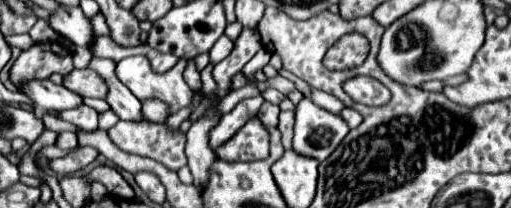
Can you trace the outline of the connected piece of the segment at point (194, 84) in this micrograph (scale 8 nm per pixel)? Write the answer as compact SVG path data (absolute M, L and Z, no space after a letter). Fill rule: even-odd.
M188 60L186 68L184 68L184 80L192 90L200 90L200 72L194 68L194 60Z

